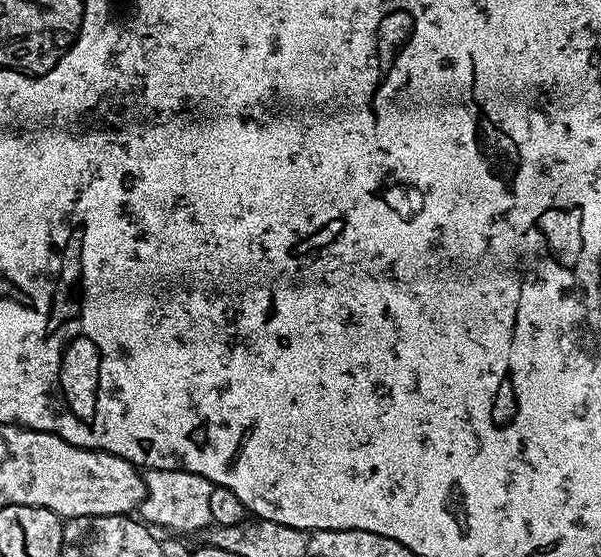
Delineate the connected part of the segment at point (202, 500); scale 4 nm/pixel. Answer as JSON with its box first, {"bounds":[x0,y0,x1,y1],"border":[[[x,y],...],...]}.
{"bounds":[139,467,215,535],"border":[[[154,467],[144,474],[144,479],[145,498],[139,506],[139,515],[150,526],[163,527],[169,529],[165,531],[179,535],[189,535],[185,533],[202,532],[212,524],[211,491],[215,486],[201,473]]]}

